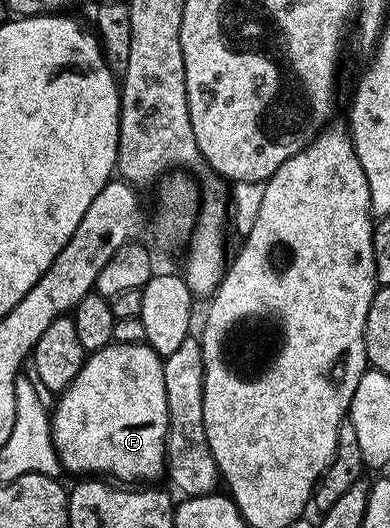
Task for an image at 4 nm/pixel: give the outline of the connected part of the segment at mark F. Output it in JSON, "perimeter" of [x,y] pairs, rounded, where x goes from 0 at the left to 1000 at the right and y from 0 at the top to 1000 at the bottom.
{"perimeter":[[[290,648],[221,676],[213,697],[203,697],[203,712],[156,741],[144,756],[146,771],[138,767],[131,777],[128,822],[159,892],[208,898],[197,902],[267,902],[310,917],[382,917],[390,905],[426,896],[423,828],[433,790],[418,727],[421,695],[415,672],[400,670],[372,648]]]}

